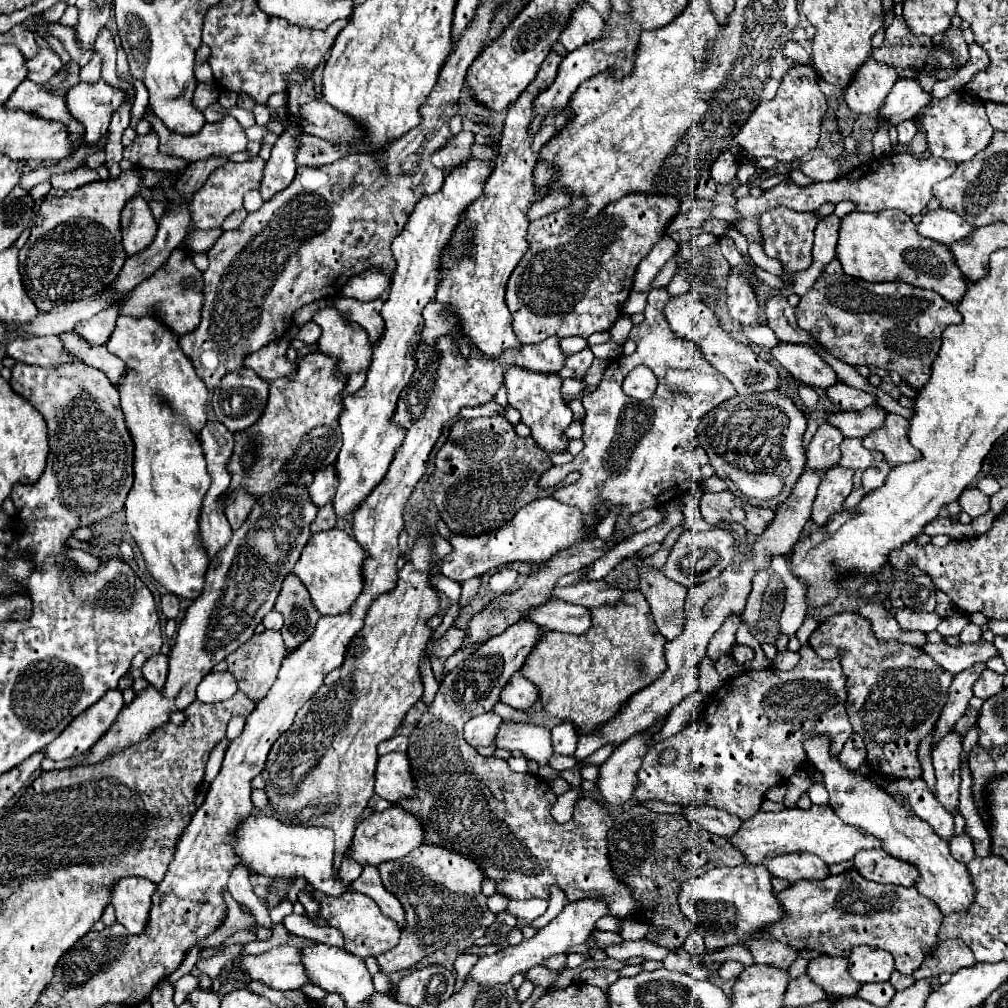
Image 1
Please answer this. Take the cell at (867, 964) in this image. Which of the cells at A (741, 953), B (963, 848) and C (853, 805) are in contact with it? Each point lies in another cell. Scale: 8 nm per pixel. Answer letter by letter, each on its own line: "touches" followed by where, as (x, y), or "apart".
A: apart
B: apart
C: apart

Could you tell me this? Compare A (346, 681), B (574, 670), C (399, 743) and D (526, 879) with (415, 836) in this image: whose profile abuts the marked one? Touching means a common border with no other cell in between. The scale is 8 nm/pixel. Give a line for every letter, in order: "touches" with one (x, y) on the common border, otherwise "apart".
A: touches (352, 838)
B: apart
C: apart
D: touches (415, 818)

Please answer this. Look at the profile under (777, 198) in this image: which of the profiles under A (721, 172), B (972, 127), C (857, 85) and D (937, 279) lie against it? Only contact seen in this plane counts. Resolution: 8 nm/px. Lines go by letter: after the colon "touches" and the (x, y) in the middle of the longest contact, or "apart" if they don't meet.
A: apart
B: touches (944, 158)
C: apart
D: touches (884, 209)

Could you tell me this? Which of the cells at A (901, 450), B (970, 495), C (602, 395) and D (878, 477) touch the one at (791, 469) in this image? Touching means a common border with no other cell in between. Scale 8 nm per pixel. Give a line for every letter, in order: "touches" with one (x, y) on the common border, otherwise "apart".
A: apart
B: apart
C: touches (707, 413)
D: apart

